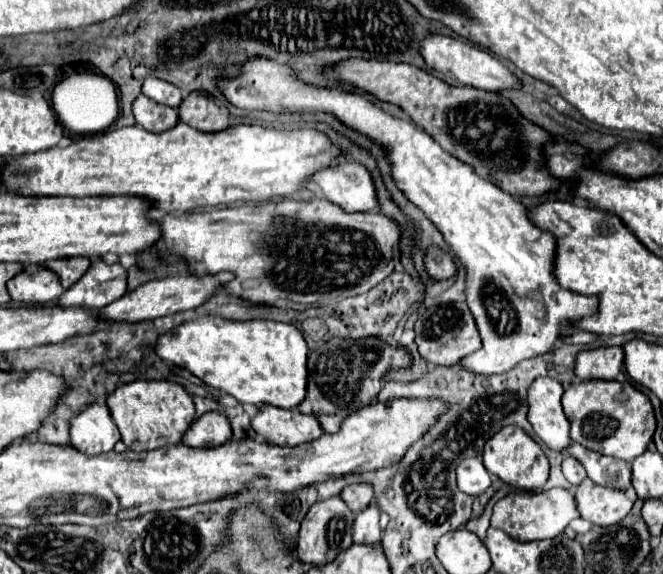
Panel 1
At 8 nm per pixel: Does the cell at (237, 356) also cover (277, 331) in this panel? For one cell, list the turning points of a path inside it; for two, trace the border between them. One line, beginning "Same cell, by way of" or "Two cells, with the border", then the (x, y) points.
Same cell, by way of (237, 355), (256, 353), (270, 348), (282, 336)

